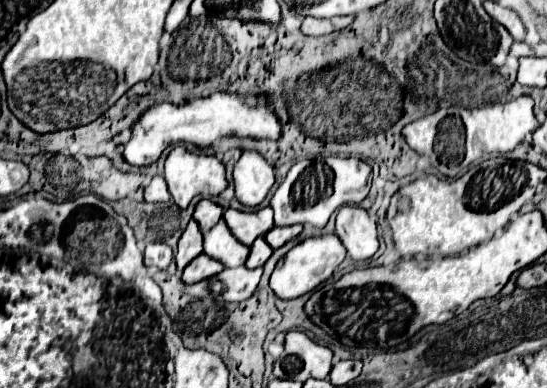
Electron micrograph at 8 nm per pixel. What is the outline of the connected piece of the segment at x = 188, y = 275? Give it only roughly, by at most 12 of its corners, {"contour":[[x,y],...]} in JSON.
{"contour":[[207,254],[183,270],[183,282],[195,284],[223,270]]}

